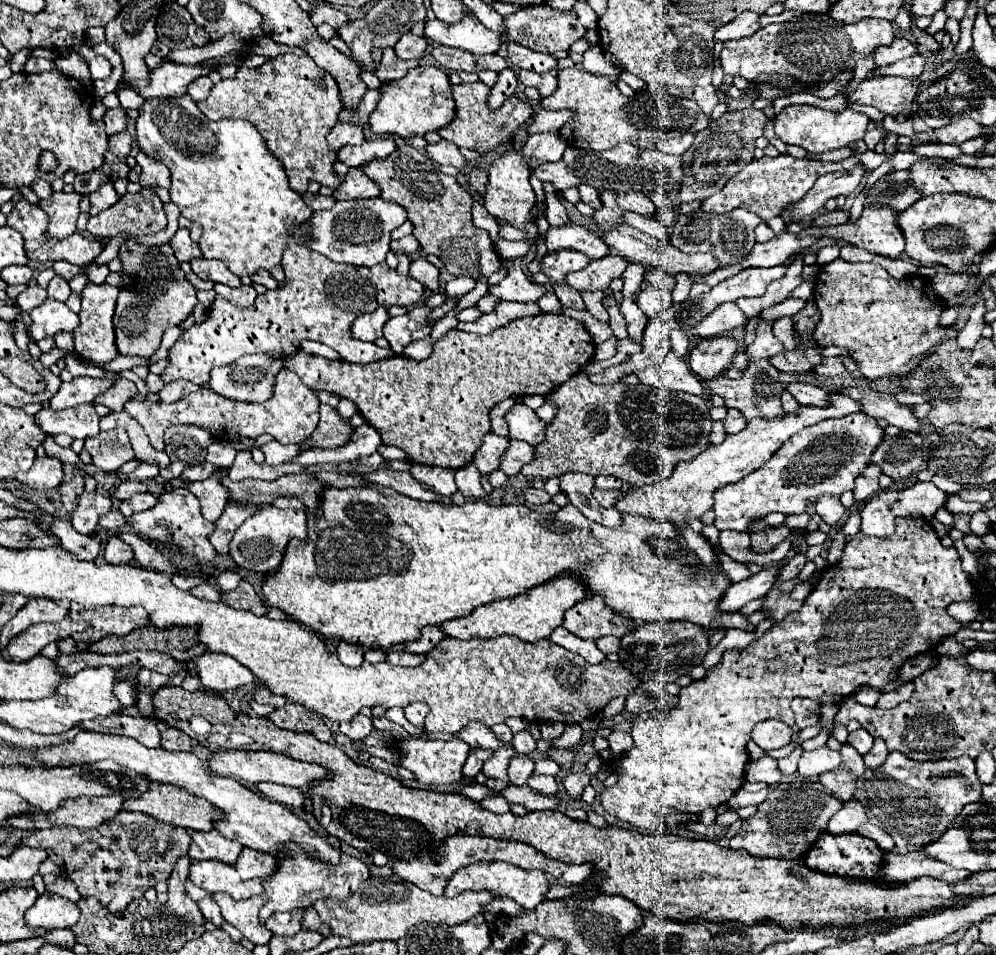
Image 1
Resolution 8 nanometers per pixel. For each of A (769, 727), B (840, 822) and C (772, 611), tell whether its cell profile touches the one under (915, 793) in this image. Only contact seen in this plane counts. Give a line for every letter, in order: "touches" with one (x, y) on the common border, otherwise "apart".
A: apart
B: touches (863, 807)
C: apart

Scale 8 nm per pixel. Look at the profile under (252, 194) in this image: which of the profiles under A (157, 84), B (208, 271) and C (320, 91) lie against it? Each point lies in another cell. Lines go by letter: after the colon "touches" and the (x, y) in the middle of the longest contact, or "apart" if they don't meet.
A: touches (164, 97)
B: touches (224, 264)
C: touches (260, 136)

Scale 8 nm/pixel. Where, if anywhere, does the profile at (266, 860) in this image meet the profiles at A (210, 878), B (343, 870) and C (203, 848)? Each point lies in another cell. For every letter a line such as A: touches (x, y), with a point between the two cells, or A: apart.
A: touches (246, 879)
B: touches (275, 870)
C: touches (238, 857)

